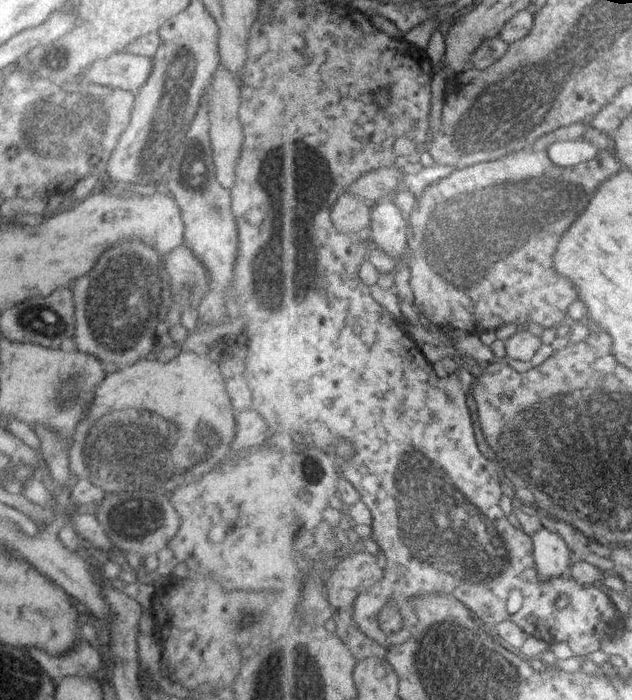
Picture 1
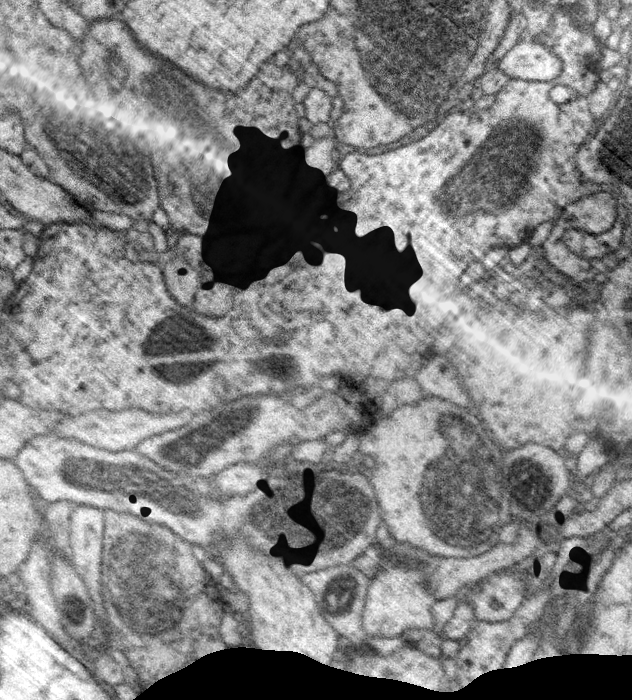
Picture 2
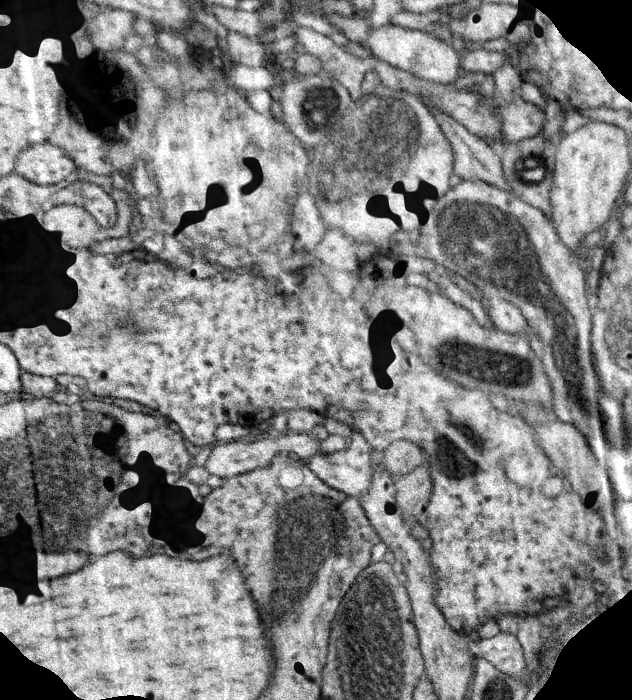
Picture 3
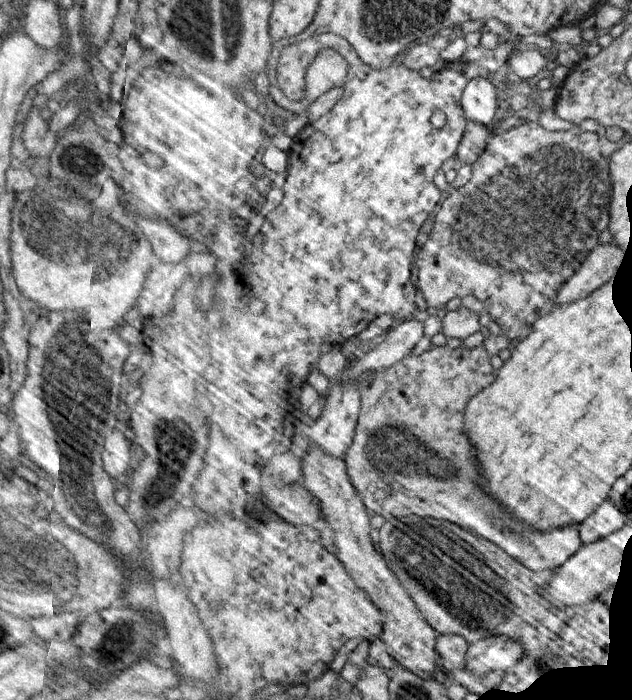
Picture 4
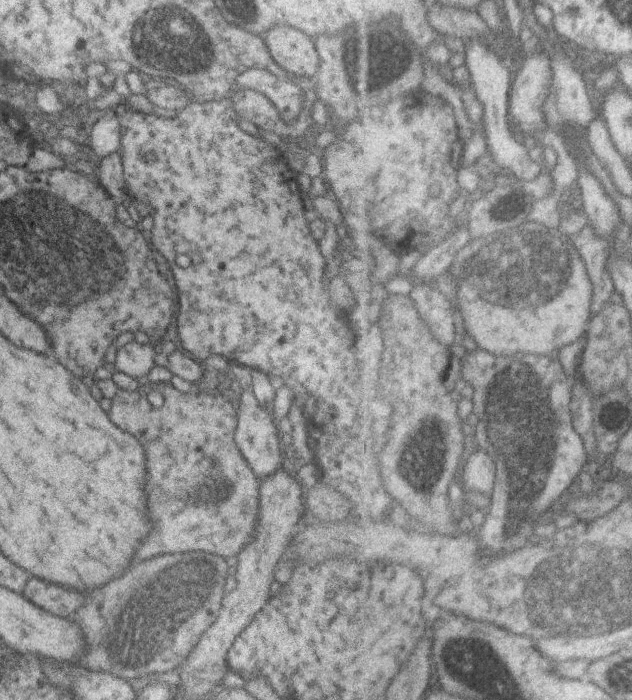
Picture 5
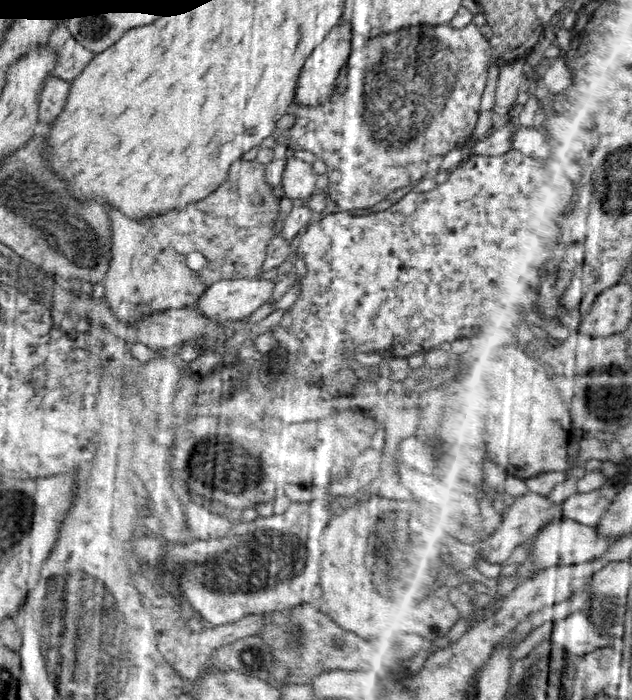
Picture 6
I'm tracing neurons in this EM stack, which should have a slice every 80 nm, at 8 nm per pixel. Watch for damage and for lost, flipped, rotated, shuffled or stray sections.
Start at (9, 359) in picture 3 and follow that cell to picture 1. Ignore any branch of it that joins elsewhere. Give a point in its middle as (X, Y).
(552, 555)

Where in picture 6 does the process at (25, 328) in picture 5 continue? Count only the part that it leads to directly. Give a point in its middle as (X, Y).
(318, 80)

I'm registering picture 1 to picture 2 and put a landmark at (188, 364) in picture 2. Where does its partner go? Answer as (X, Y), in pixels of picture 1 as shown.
(281, 185)

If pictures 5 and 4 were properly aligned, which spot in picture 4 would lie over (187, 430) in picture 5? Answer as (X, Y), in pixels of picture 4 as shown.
(410, 393)

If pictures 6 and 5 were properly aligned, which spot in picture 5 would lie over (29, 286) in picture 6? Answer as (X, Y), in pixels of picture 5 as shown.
(234, 632)

